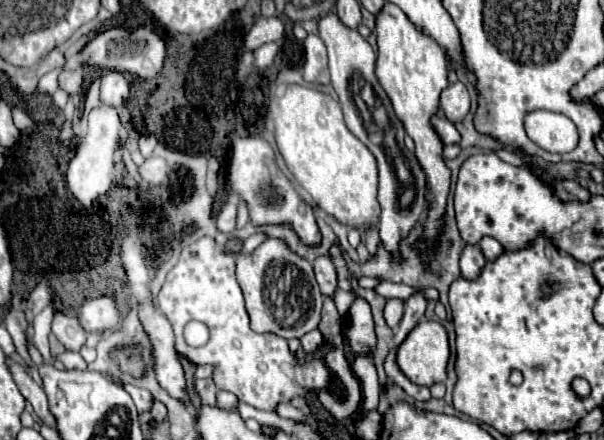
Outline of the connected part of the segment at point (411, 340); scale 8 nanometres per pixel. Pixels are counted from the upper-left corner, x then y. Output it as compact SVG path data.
M421 320L405 338L405 342L397 350L397 364L401 372L419 386L431 386L435 382L445 382L447 380L447 362L449 362L449 338L447 330L439 322L429 322Z

